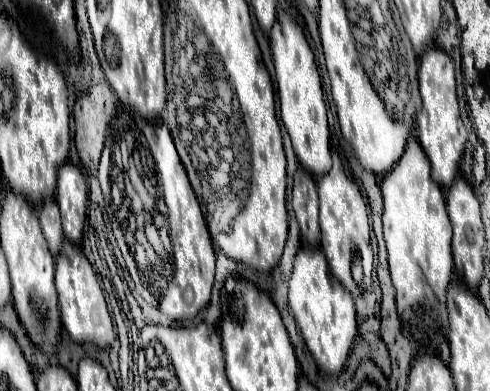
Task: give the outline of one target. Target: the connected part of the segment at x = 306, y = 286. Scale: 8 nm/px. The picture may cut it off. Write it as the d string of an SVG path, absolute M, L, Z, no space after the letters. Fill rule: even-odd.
M298 249L294 259L294 271L290 277L288 303L318 369L328 375L340 373L346 365L356 337L356 311L352 295L340 285L340 281L336 281L336 277L332 277L332 273L328 271L326 257L320 249Z

